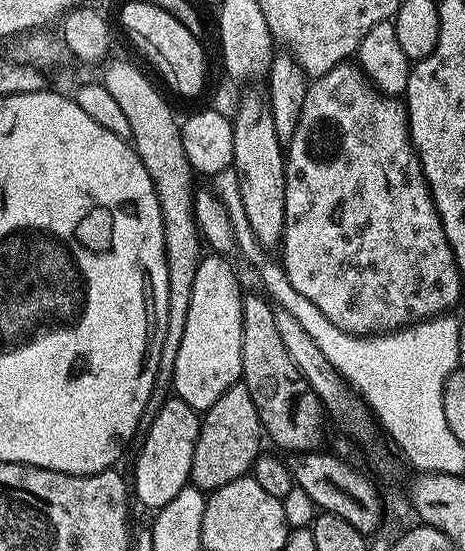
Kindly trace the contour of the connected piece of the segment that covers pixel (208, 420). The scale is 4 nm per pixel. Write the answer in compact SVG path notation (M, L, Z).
M239 382L216 398L214 405L201 417L202 425L192 454L190 484L209 494L214 489L247 475L253 469L254 459L263 451L264 433L256 414L256 402L248 394L245 384Z

